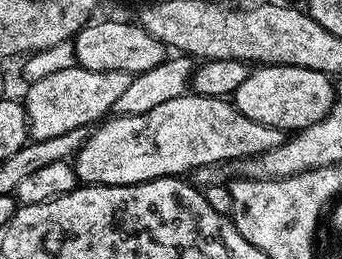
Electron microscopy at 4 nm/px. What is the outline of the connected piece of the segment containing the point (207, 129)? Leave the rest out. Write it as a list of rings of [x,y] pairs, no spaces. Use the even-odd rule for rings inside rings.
[[[189,91],[183,97],[159,103],[155,111],[143,111],[143,115],[110,116],[90,132],[83,147],[72,158],[78,182],[87,185],[134,185],[154,181],[160,177],[181,177],[192,174],[194,169],[214,165],[220,161],[236,161],[246,157],[258,157],[287,140],[286,134],[275,127],[255,123],[247,115],[238,113],[232,100],[224,97],[200,97]]]

